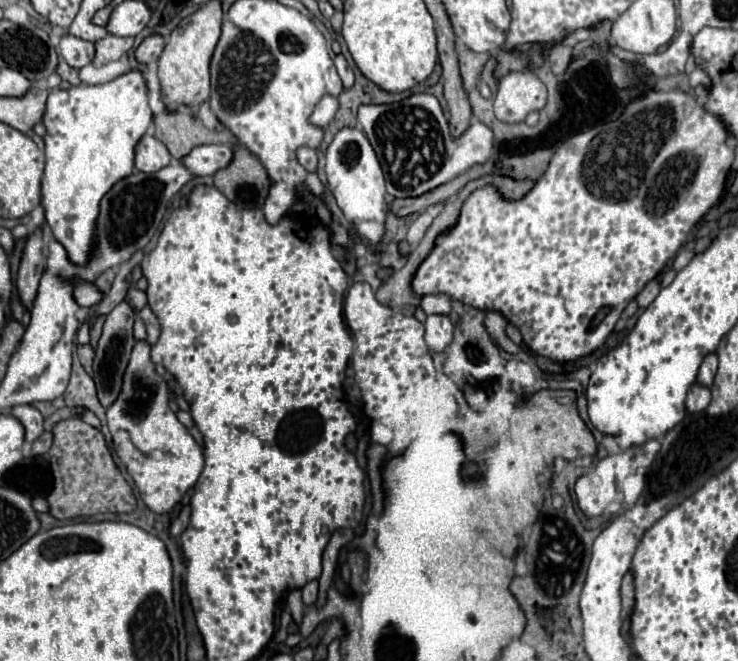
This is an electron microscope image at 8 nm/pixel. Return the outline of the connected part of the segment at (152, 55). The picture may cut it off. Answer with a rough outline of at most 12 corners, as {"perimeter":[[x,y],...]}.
{"perimeter":[[148,36],[136,48],[136,60],[156,62],[162,36]]}

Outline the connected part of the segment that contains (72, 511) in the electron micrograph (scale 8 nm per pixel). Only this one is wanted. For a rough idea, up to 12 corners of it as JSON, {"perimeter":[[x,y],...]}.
{"perimeter":[[58,422],[54,518],[132,512],[134,492],[98,428]]}

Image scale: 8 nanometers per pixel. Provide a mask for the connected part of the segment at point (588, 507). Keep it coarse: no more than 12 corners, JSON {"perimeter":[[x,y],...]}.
{"perimeter":[[658,440],[606,456],[576,482],[582,512],[600,516],[622,500],[622,482],[636,466],[652,464]]}

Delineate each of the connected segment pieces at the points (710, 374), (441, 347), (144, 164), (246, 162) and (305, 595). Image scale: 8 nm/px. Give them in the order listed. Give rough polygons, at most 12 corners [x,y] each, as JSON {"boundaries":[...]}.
{"boundaries":[[[708,354],[698,372],[698,384],[710,388],[718,358]],[[430,314],[424,322],[430,352],[444,352],[452,342],[452,320]],[[154,136],[136,146],[136,170],[154,174],[170,164],[168,148]],[[246,148],[214,174],[214,186],[238,208],[260,210],[270,184]],[[318,582],[302,588],[304,604],[314,604],[318,598]]]}

